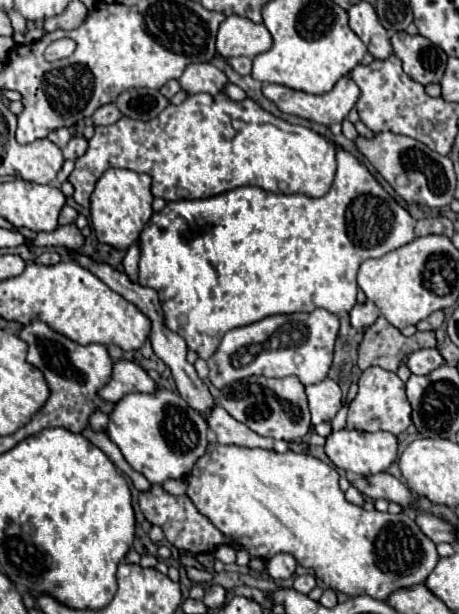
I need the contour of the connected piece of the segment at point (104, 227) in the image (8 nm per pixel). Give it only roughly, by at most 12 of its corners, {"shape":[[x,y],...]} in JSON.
{"shape":[[110,168],[90,198],[96,238],[138,242],[152,216],[152,178]]}

